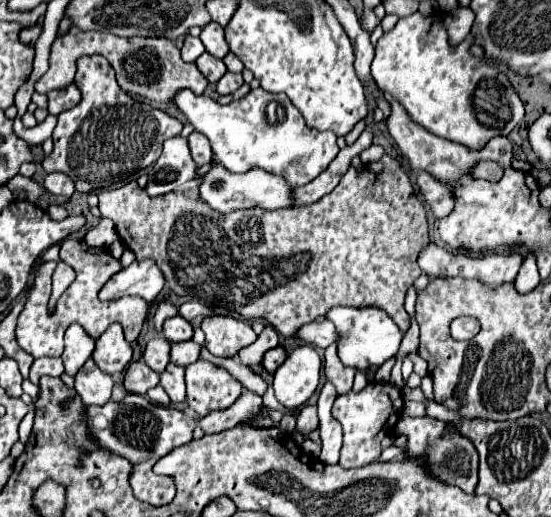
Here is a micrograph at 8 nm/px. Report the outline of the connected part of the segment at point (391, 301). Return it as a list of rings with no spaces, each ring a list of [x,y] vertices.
[[[383,156],[377,162],[361,164],[361,168],[349,166],[347,174],[343,174],[343,178],[335,186],[335,190],[331,190],[319,202],[307,206],[294,206],[271,211],[249,208],[249,210],[237,210],[237,212],[233,212],[229,216],[213,216],[213,210],[207,204],[203,204],[201,198],[199,198],[199,182],[197,180],[185,182],[177,190],[173,190],[169,194],[163,194],[163,196],[155,196],[155,198],[147,196],[145,190],[137,186],[137,182],[127,182],[125,186],[121,186],[117,190],[101,190],[97,196],[99,196],[101,218],[111,218],[115,222],[115,230],[117,230],[121,242],[135,254],[135,260],[153,258],[157,262],[157,266],[163,272],[165,284],[177,296],[189,296],[189,298],[195,298],[199,302],[211,304],[211,306],[219,308],[219,312],[225,312],[229,316],[237,314],[237,316],[241,316],[245,320],[261,318],[283,336],[293,336],[299,326],[313,322],[317,316],[325,316],[327,310],[331,310],[333,306],[379,306],[395,320],[395,324],[399,326],[401,332],[407,332],[409,326],[411,326],[411,318],[407,316],[407,312],[403,308],[403,302],[405,302],[405,294],[407,294],[409,286],[421,276],[421,270],[417,266],[417,256],[429,244],[427,210],[425,210],[423,202],[419,200],[419,196],[415,194],[413,184],[409,182],[409,176],[403,172],[399,162],[395,158],[391,158],[391,156]]]

